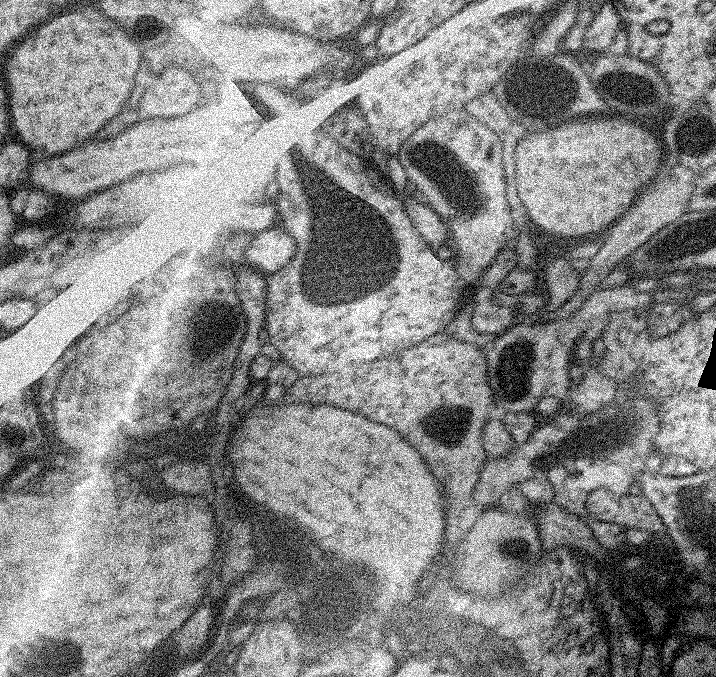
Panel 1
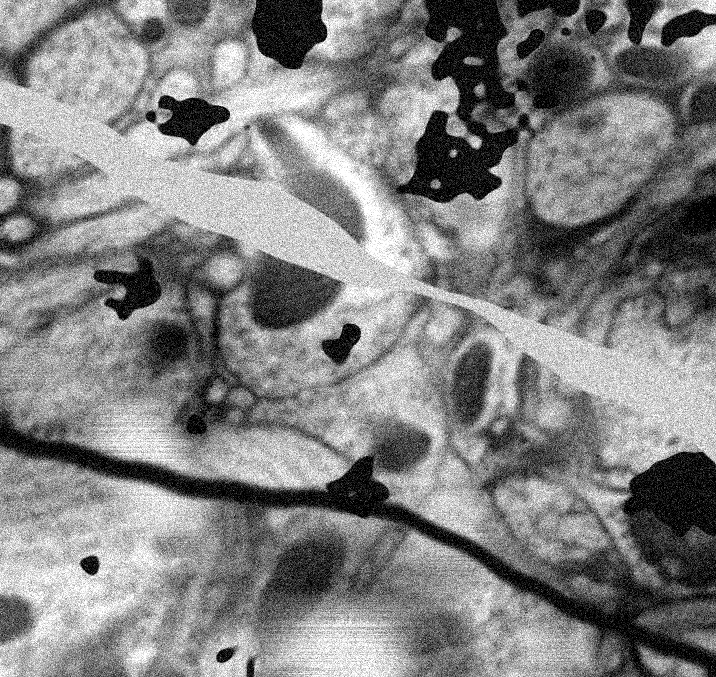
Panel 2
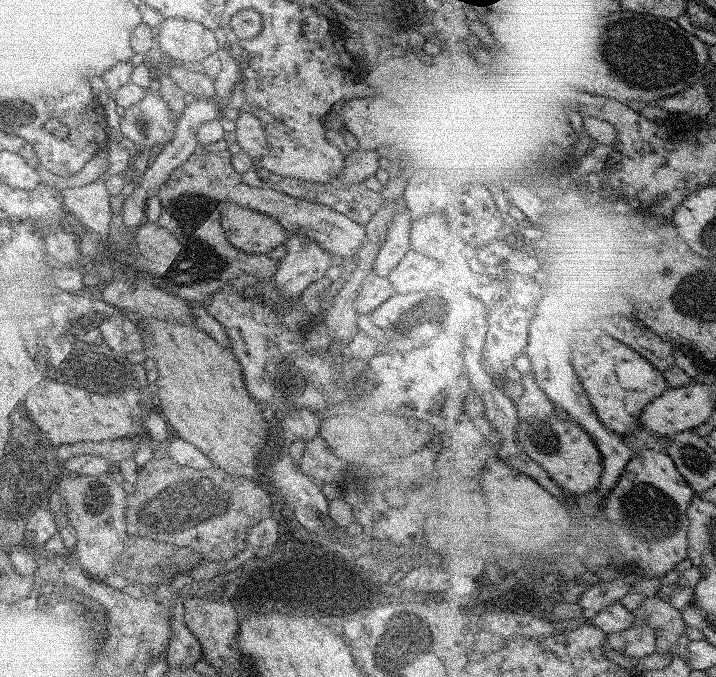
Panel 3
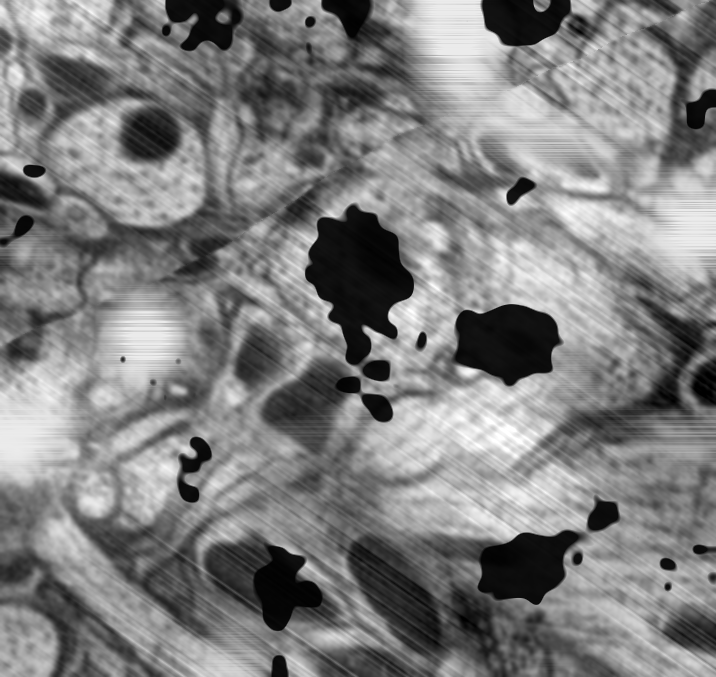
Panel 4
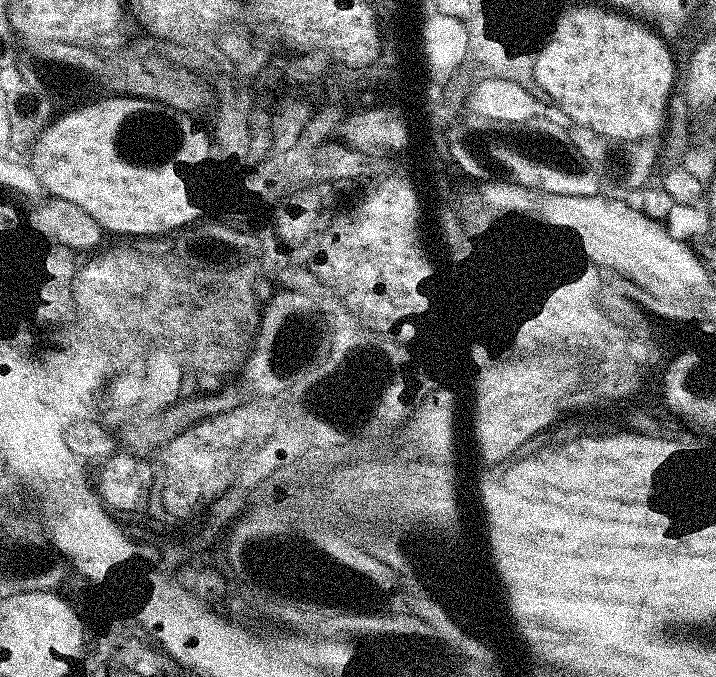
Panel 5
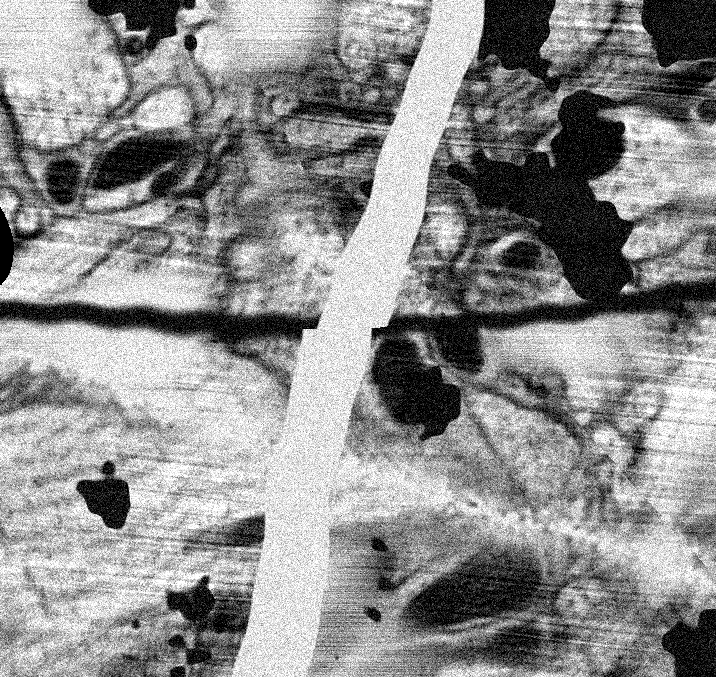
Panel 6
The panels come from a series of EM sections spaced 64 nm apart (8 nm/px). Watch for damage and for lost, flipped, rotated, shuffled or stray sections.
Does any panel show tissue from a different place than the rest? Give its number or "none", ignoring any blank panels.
3

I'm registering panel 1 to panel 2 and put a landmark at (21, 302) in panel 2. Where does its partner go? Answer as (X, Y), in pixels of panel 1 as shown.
(38, 279)

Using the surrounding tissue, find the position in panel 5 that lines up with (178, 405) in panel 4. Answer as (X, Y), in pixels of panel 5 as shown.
(210, 395)

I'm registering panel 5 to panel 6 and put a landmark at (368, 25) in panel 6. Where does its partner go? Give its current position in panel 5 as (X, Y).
(344, 25)

